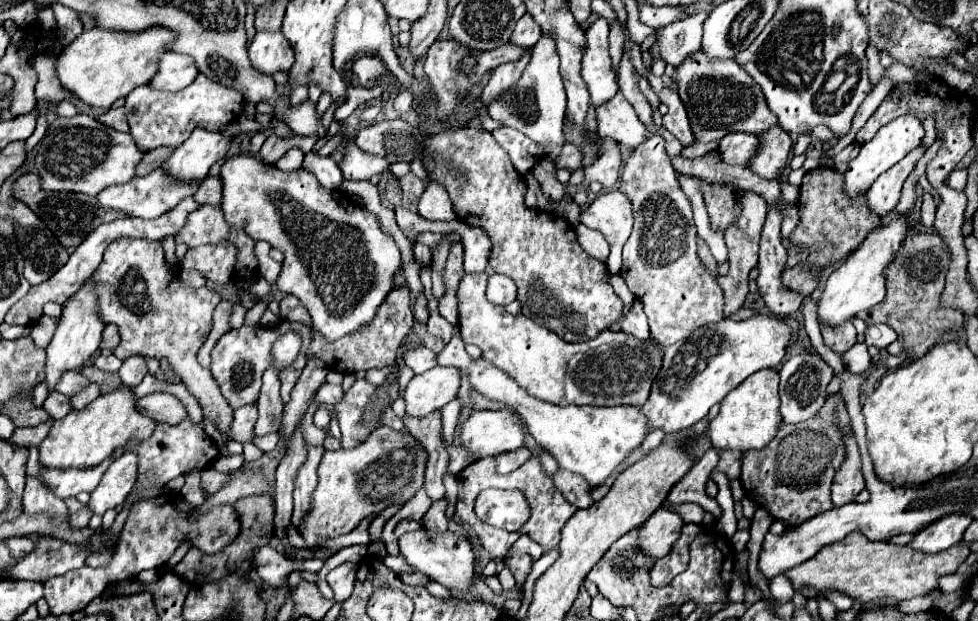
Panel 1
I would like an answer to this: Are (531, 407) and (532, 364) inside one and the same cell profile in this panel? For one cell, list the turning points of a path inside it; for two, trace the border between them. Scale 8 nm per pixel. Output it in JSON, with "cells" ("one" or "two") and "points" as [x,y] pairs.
{"cells":"two","points":[[505,372],[530,396],[559,406]]}

